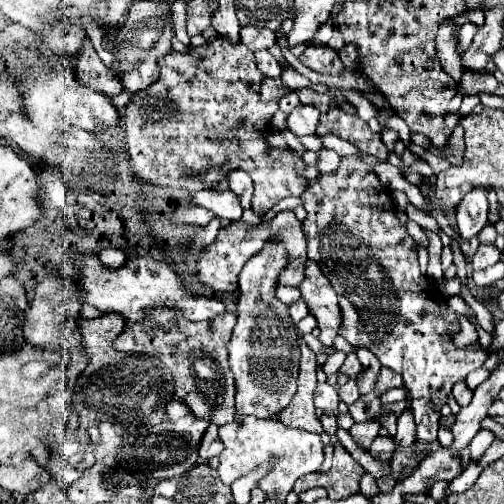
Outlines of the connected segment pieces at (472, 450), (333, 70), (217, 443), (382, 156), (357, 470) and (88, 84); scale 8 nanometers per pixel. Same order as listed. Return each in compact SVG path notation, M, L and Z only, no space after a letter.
M481 430L481 432L471 440L471 444L469 444L469 454L471 454L471 460L473 460L473 462L479 462L479 460L481 460L481 456L485 454L485 450L487 450L489 444L493 442L493 438L495 438L493 432Z
M311 46L307 48L299 60L309 66L311 70L319 72L319 74L333 74L333 76L339 76L341 70L343 70L343 62L339 60L339 54L337 50L333 48L327 48L327 46Z
M211 424L203 436L203 442L201 442L201 448L199 448L199 456L209 460L213 456L219 456L223 450L223 445L219 436L217 436L217 424Z
M333 108L325 114L321 114L321 120L319 120L319 128L317 128L317 134L323 136L323 126L335 126L335 134L351 144L355 144L359 150L367 152L367 154L373 154L375 158L379 160L387 160L387 148L383 146L383 142L379 140L379 136L375 136L367 122L357 118L357 116L349 116L347 112L343 112L341 108Z
M337 444L335 458L329 472L315 474L315 484L327 488L331 500L343 500L359 492L359 480L363 474L363 466L359 466L351 454Z
M87 42L81 48L81 58L77 62L75 76L79 78L79 82L85 88L91 88L91 90L95 90L107 98L115 98L123 92L123 84L121 84L119 74L115 70L109 70L101 62L101 58L97 56L91 42Z

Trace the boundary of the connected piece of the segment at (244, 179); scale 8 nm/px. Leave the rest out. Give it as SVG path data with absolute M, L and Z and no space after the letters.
M236 170L229 175L228 182L230 189L238 194L242 208L249 209L254 191L250 176L243 171Z

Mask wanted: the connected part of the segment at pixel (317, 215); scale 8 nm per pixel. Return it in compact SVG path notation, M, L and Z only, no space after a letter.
M355 156L343 158L341 168L337 172L321 174L319 178L309 180L309 186L301 194L301 200L303 208L307 210L307 218L303 220L303 230L307 236L307 254L313 262L321 266L323 274L329 278L331 286L339 296L339 306L343 312L341 336L357 348L371 350L383 366L403 376L405 386L411 394L409 408L417 424L413 454L421 456L425 452L439 450L439 410L451 394L453 384L465 380L469 372L481 368L487 354L479 346L453 346L451 336L447 334L447 324L457 320L457 316L441 298L437 286L425 274L421 274L417 254L413 252L415 240L399 222L389 190L379 182L379 178L369 170L365 162L357 160Z

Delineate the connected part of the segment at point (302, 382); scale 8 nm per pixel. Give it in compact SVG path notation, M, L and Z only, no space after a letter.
M299 338L301 344L301 366L299 366L299 388L297 394L293 396L291 404L281 410L279 420L289 426L289 428L299 428L299 430L311 430L321 434L321 422L315 416L315 406L313 406L313 396L315 396L315 388L317 388L317 362L315 362L315 354L309 350L309 346L305 344L303 338Z

